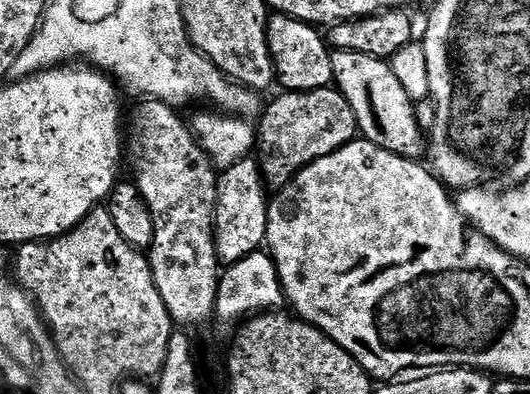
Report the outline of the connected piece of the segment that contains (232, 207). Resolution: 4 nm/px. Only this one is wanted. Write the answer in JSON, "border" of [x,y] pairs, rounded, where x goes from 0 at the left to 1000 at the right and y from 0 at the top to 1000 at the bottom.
{"border":[[[485,404],[449,406],[417,439],[411,505],[404,513],[404,635],[411,647],[413,673],[432,675],[453,665],[500,622],[508,530],[506,480]]]}

